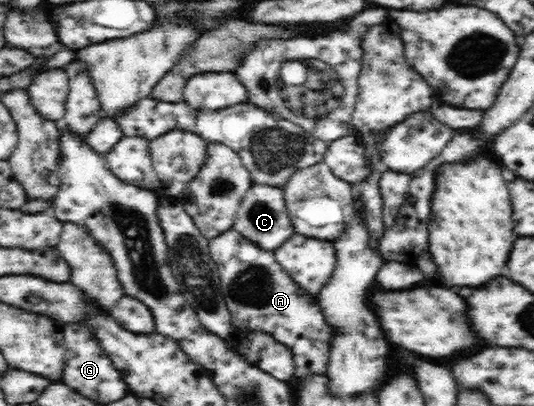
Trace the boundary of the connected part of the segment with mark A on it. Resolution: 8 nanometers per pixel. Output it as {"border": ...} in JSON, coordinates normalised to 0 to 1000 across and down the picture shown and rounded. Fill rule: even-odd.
{"border":[[[434,564],[395,589],[391,621],[404,645],[436,808],[509,825],[547,867],[552,929],[564,938],[590,921],[610,921],[625,808],[612,793],[596,732],[567,717],[517,645],[513,618],[498,618]]]}

